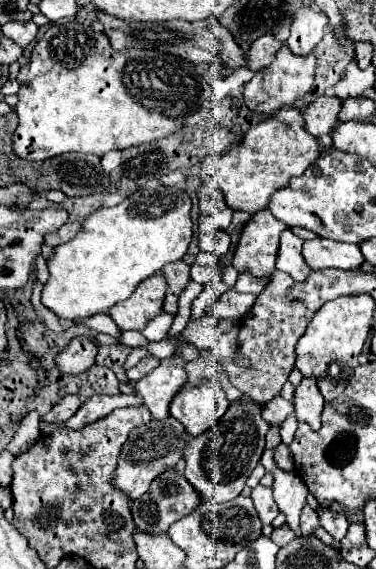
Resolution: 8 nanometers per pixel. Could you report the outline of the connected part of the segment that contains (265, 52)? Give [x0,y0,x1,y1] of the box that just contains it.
[245,35,283,71]

